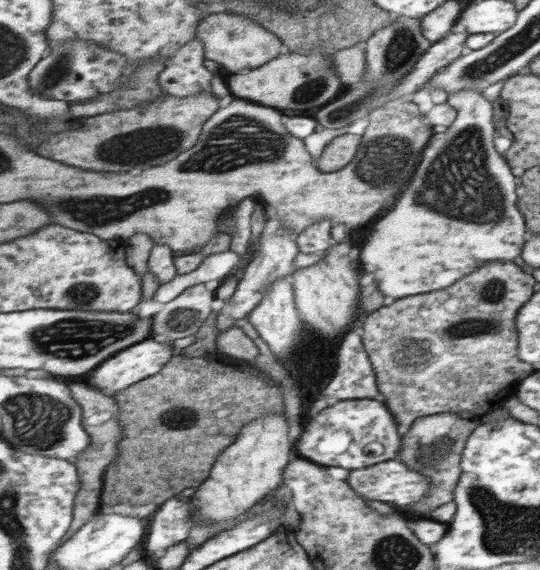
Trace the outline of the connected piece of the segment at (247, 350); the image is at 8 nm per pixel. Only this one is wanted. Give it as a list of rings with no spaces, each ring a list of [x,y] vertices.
[[[236,325],[228,327],[222,333],[216,333],[215,349],[218,354],[242,361],[254,360],[258,356],[256,345]]]

